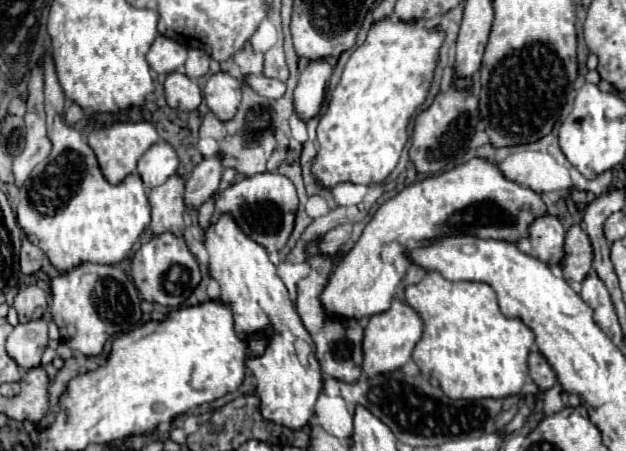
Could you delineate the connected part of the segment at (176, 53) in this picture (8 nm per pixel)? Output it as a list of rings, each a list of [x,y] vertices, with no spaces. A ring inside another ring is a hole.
[[[157,35],[147,53],[147,61],[155,73],[173,73],[185,63],[185,59],[187,47],[165,35]]]

